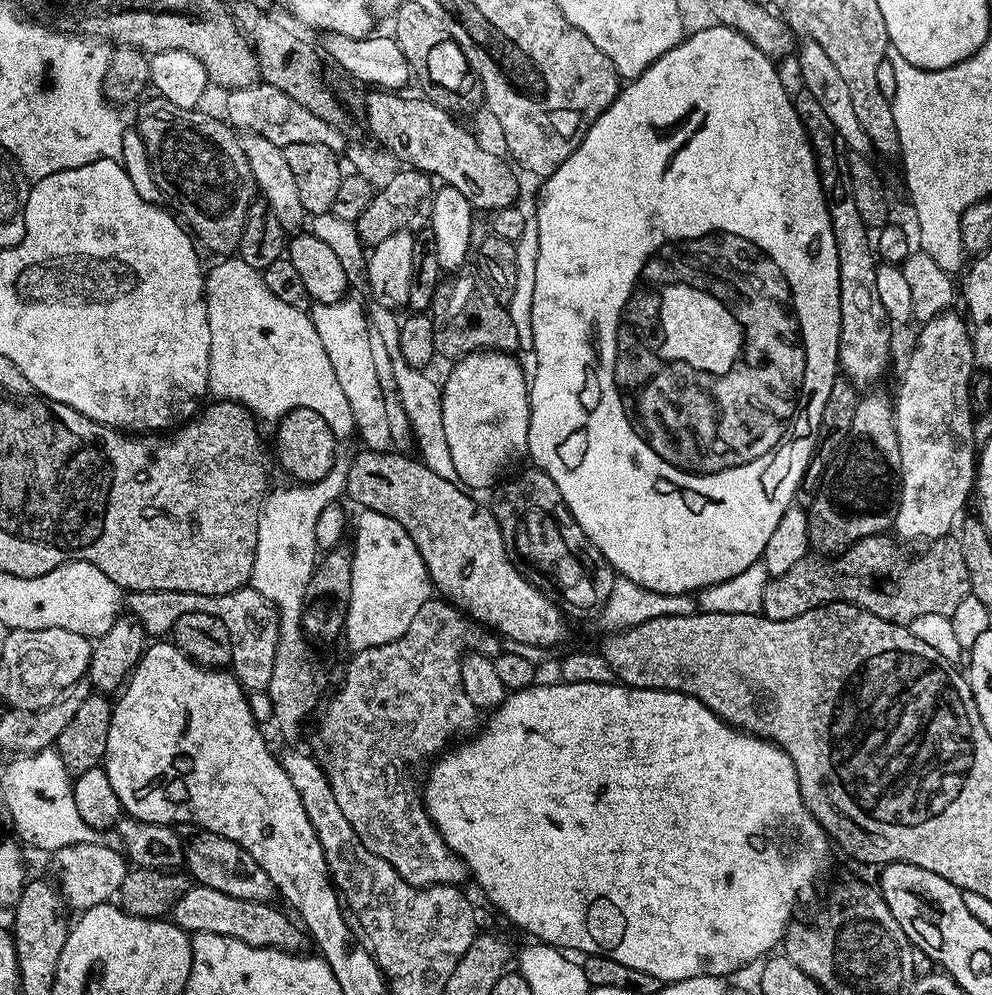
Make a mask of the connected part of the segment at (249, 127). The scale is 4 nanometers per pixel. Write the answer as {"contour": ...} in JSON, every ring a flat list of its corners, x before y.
{"contour":[[257,82,251,84,249,88,231,89,230,94,225,96,228,96,224,100,225,114,223,115,225,117,233,116,241,124,241,129,260,134,263,138,268,138,270,142,276,143,280,148,284,149,287,144,294,142,318,142,337,154,345,151,345,133,341,129,322,122,322,118,310,114,306,106,300,106,298,102,294,102,294,98,282,94,282,90,274,86]]}

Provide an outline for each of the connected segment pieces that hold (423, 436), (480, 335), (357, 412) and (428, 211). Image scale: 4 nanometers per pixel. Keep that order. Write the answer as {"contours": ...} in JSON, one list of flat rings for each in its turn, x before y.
{"contours":[[[399,339,388,340,386,346,387,353,390,354,391,366,395,373,395,381,398,382,398,394,400,395,402,407,406,410,406,415,413,428,413,436,416,439,416,450,425,466,438,474,440,478,445,478,448,482,459,483,457,470,454,468,453,459,450,458,450,448,446,441,446,430,442,427,442,388,427,376,427,371,421,370,417,365,406,362,402,358,402,346]],[[456,274,445,279,434,294,430,315,434,326,434,346,442,357,449,356,455,362,472,352,495,350,511,353,518,349,518,330,510,322,507,307,498,302,494,290,483,275]],[[349,294,343,300,329,304,313,303,310,315,316,327,315,339,328,342,328,357,334,363,334,375,342,385,342,394,350,402,355,427,364,432,380,432,384,423,385,407,382,402,381,387,378,386,377,373,374,371,373,355,370,351,370,320,364,317,364,308]],[[405,167,397,170,389,184,375,193,373,200,360,217,355,220,356,232,360,235,361,245,374,246,390,234,399,232,417,233,421,228,429,227,434,206,434,180,427,172,418,172,415,168]]]}

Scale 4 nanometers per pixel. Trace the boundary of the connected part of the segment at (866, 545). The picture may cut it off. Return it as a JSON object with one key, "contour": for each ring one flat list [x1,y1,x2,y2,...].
{"contour":[[877,534,862,538,852,548,831,558,816,558,820,560,813,564,813,557,807,554,786,574,769,579,762,597,763,615,771,620,789,620,806,614,819,604,845,600,870,614,878,614,878,618,886,622,905,626,924,614,951,617,972,590,959,535,949,534,931,541,925,547,928,549,909,564,899,546,891,535]]}

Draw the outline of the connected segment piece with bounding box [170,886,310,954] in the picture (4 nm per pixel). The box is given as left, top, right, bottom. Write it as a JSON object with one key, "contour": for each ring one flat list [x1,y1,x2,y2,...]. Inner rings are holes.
{"contour":[[194,886,186,890,182,898,178,898,170,916,179,928,189,934,205,932,218,934,221,938,233,936,255,948,256,940,280,940,281,951,303,953,307,949,304,947,310,944,309,933,304,933,286,913,279,912,274,905,272,902,242,901,220,890]]}

